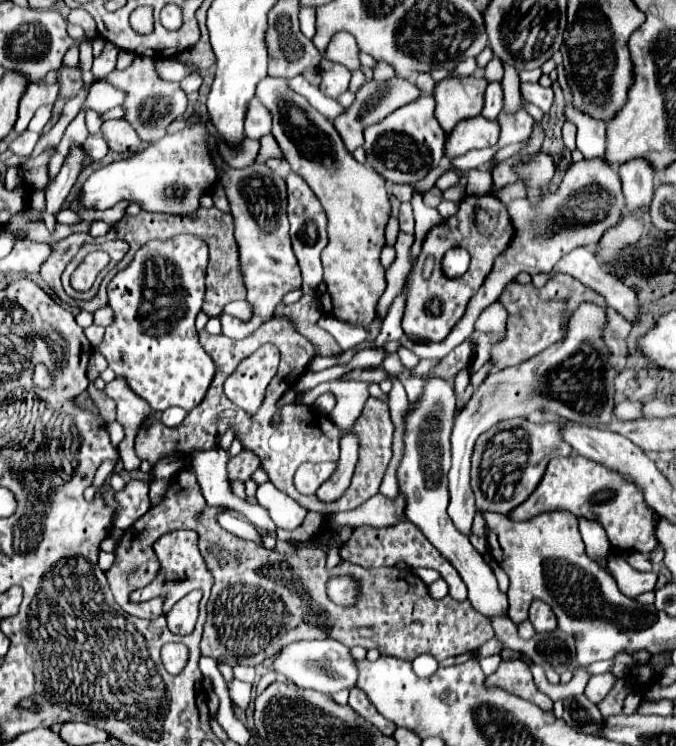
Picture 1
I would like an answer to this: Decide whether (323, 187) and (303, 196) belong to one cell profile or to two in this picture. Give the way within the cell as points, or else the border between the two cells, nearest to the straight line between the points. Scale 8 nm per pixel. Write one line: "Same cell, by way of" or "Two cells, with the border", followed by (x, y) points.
Two cells, with the border (292, 172), (300, 175), (307, 182), (307, 185), (309, 185), (317, 199), (321, 202), (328, 217), (328, 245), (323, 249), (321, 255), (322, 274)

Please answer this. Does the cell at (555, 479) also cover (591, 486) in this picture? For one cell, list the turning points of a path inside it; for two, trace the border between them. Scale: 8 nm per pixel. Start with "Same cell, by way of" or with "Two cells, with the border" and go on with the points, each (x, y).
Same cell, by way of (573, 490)

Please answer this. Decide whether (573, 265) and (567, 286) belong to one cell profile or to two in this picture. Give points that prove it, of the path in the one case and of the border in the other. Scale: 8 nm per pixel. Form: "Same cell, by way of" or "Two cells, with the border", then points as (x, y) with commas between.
Two cells, with the border (531, 283), (535, 287), (543, 287), (555, 273), (567, 274), (575, 277), (575, 279), (590, 287), (593, 291), (600, 293), (605, 298), (605, 305)

